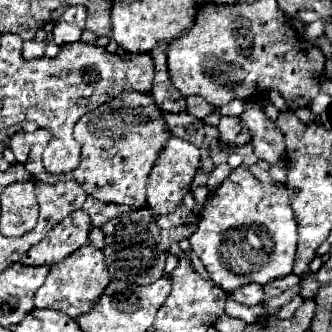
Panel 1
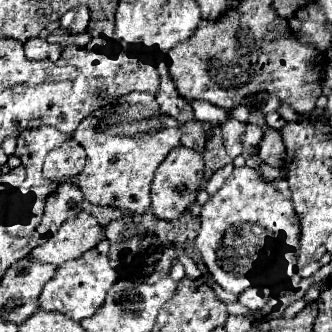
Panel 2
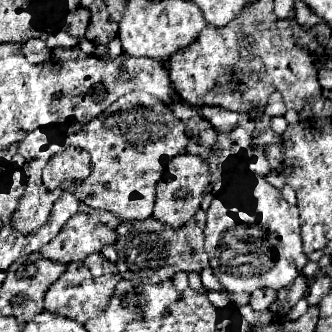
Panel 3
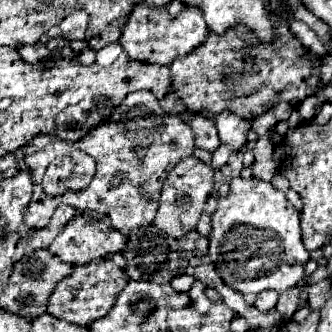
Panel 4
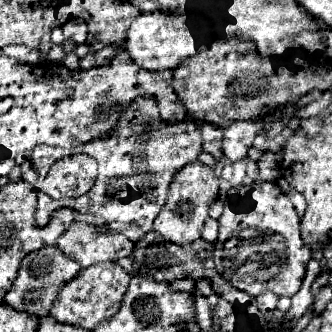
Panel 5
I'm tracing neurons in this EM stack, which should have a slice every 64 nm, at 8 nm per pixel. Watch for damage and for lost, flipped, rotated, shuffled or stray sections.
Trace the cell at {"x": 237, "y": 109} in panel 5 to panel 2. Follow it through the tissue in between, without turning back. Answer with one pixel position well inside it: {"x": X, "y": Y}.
{"x": 250, "y": 53}

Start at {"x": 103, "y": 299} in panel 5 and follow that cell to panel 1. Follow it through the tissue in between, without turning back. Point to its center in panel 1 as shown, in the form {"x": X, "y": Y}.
{"x": 74, "y": 285}

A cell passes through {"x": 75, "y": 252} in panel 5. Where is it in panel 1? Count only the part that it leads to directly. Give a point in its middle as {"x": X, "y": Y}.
{"x": 73, "y": 231}

